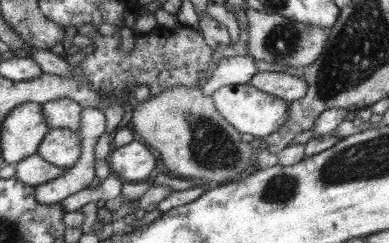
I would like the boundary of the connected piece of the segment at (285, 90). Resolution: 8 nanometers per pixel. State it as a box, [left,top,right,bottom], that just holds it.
[248,70,309,102]

